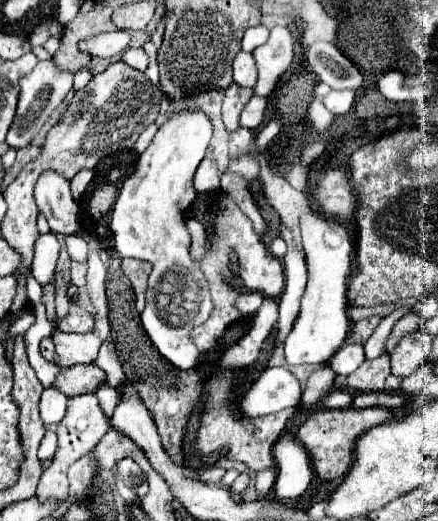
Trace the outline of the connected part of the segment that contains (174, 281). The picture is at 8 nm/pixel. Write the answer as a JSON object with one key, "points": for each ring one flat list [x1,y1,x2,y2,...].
{"points":[[182,109,172,113,158,127,148,149,140,155,136,171,122,183,110,211,114,250,120,257,146,259,152,263,142,325,158,353,178,369,196,366,200,353,190,343,188,335,214,311,208,285,202,275,194,271,194,261,188,253,190,233,182,213,196,199,192,179,204,159,212,131,212,121,202,109]]}

